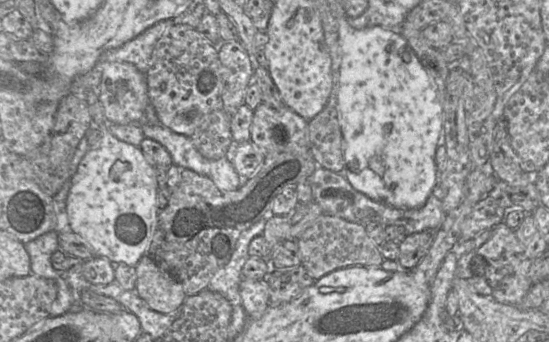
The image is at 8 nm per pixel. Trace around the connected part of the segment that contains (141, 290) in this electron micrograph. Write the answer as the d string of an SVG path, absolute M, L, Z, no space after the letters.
M148 254L135 266L134 291L154 311L171 313L179 311L186 297L181 283Z

